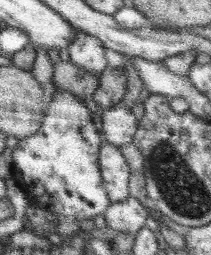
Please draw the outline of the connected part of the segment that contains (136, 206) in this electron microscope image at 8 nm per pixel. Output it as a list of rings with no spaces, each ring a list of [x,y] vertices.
[[[134,196],[113,203],[105,216],[108,225],[131,234],[137,234],[144,226],[151,225],[146,205]]]

